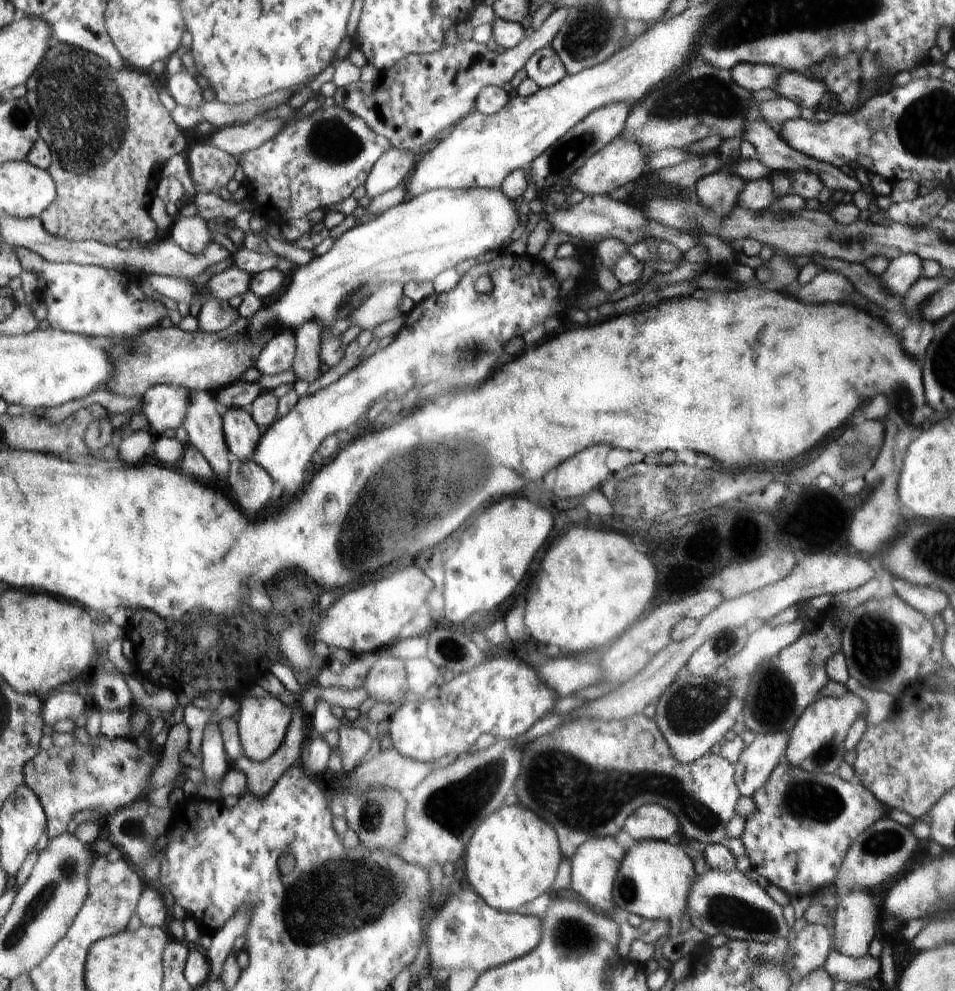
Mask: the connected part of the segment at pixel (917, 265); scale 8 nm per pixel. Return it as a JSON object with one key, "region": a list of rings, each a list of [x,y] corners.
{"region":[[[914,253],[898,255],[889,261],[885,273],[879,278],[881,289],[885,288],[892,294],[903,297],[911,284],[914,284],[922,274],[922,259]]]}

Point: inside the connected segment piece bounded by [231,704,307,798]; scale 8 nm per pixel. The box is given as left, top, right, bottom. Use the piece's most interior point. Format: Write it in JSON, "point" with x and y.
{"point":[261,777]}

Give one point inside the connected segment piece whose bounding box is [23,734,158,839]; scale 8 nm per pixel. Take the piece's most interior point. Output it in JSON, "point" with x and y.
{"point":[97,773]}

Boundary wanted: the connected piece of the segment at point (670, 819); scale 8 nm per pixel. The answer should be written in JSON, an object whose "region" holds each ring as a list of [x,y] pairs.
{"region":[[[659,804],[639,806],[627,816],[623,829],[636,841],[670,841],[680,832],[679,822],[670,810]]]}

